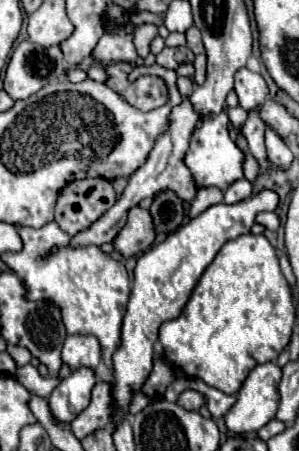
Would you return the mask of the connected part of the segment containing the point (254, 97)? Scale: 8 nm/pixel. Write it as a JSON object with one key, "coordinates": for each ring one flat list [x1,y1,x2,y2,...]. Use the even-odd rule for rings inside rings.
{"coordinates":[[244,67,234,77,234,91,240,99,240,107,244,107,246,111,252,111,252,109,260,107,266,101,268,85,262,79,262,75,252,73]]}

